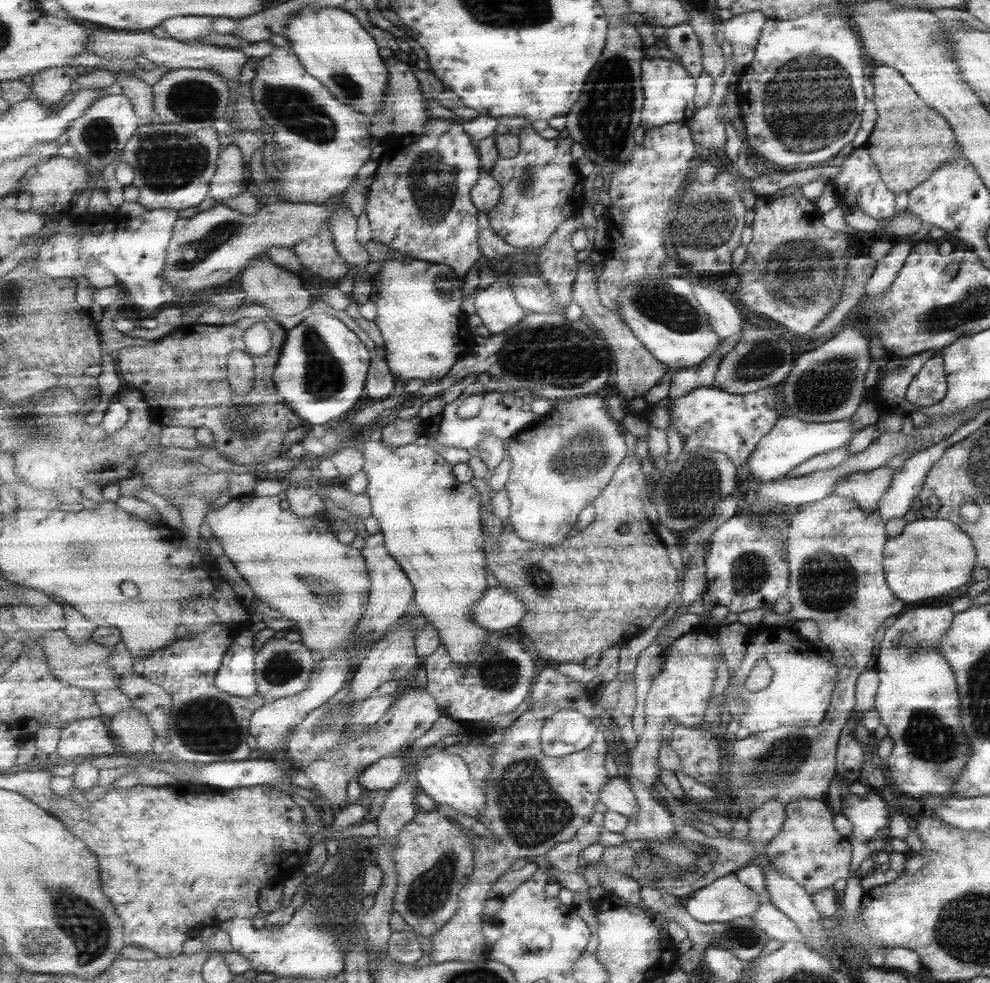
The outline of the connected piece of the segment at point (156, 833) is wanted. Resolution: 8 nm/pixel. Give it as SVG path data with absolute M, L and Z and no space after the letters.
M181 784L181 786L163 786L163 788L151 788L151 786L135 786L131 790L113 790L109 788L109 794L93 802L93 808L85 810L81 806L81 796L75 802L69 802L65 798L57 798L57 808L61 810L61 820L97 852L101 860L101 878L105 880L105 892L109 892L109 898L113 904L117 904L117 912L123 918L125 924L125 942L127 946L141 946L153 950L159 958L177 958L185 954L185 942L195 938L197 934L205 932L205 928L221 926L223 922L229 922L233 918L251 918L255 920L257 914L261 914L261 892L269 884L283 884L287 878L291 878L291 872L297 872L301 868L301 860L307 858L311 850L311 836L309 828L305 826L305 810L285 792L275 790L271 786L253 786L253 788L237 788L237 790L213 790L205 784Z

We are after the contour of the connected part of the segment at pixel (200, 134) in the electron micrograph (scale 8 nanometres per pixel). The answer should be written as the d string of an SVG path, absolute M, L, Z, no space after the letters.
M147 124L137 130L137 134L129 140L127 148L123 150L121 162L131 164L135 170L135 188L141 192L139 194L139 204L153 212L153 210L179 210L187 212L191 208L199 208L199 204L209 196L213 188L213 178L217 176L217 162L221 160L221 150L223 146L219 144L219 130L217 126L209 128L197 128L193 130L191 126L183 124Z

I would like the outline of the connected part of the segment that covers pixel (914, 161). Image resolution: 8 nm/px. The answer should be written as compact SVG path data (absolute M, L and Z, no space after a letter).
M873 64L867 86L869 96L875 104L877 120L873 132L865 142L865 150L869 152L871 162L877 166L879 178L887 192L893 192L893 196L899 196L903 192L909 194L937 168L945 166L953 154L961 154L947 120L921 102L901 72L891 66Z

